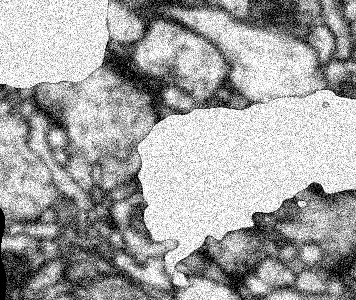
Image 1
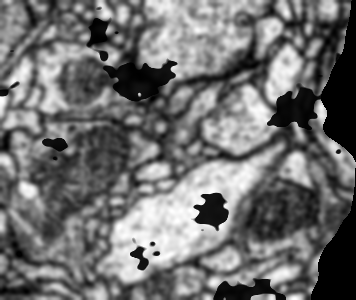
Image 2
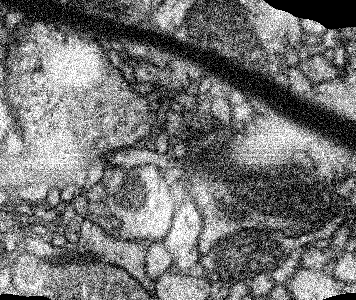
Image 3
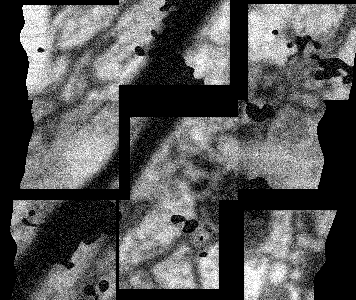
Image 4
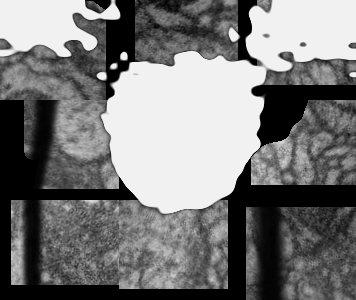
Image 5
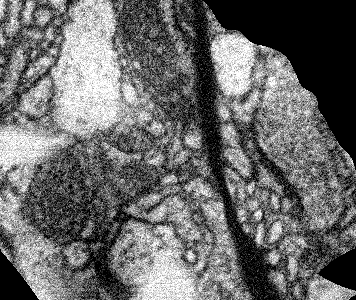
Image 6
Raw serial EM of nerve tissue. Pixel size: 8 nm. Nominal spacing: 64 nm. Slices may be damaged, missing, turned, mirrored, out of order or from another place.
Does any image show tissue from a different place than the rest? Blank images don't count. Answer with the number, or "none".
4

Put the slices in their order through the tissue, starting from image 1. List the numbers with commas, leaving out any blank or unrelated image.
1, 2, 5, 3, 6

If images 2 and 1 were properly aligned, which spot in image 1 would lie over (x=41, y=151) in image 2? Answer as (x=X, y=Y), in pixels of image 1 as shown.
(x=249, y=242)

